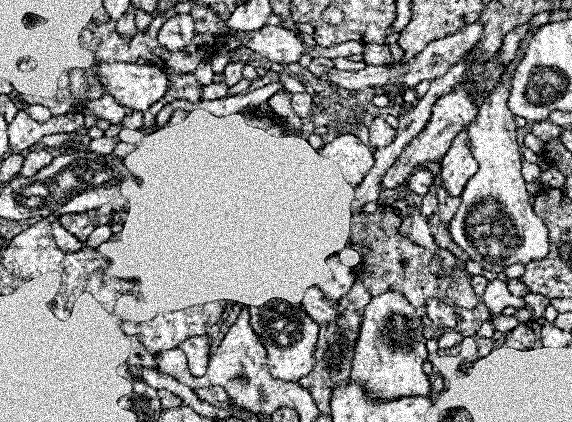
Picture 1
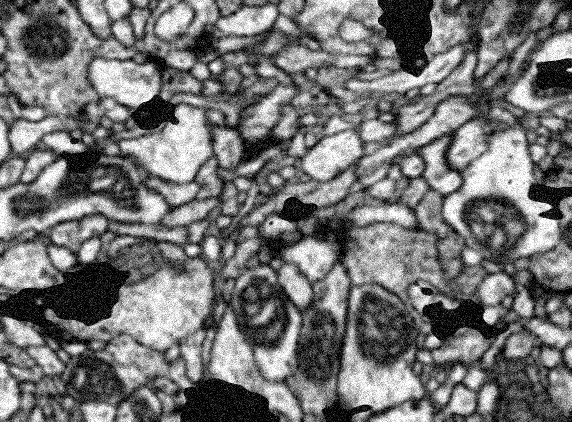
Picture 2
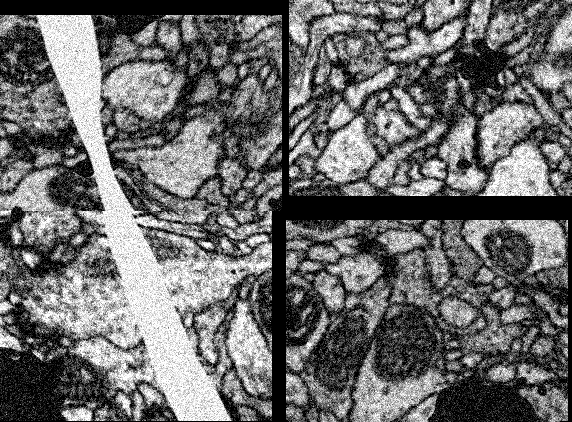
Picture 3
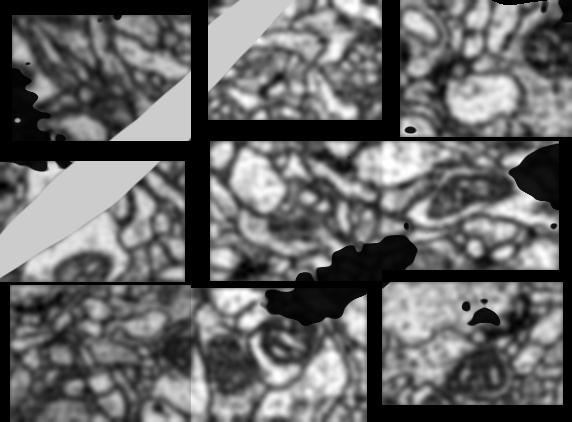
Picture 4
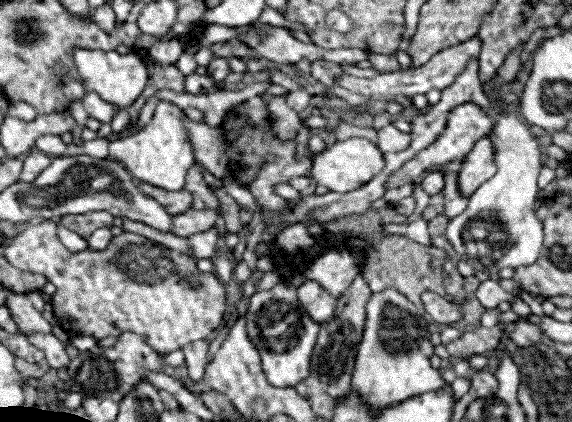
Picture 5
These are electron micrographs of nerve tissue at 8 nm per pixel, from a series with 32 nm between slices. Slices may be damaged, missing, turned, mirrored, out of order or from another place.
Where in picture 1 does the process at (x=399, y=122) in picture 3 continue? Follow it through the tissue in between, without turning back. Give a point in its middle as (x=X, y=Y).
(x=382, y=135)

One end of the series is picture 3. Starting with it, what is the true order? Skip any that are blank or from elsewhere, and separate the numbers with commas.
3, 4, 2, 5, 1

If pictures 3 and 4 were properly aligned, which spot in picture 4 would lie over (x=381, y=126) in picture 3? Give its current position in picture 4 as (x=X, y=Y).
(x=225, y=155)

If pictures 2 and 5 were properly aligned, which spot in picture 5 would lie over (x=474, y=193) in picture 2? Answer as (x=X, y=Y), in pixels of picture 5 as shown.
(x=474, y=215)

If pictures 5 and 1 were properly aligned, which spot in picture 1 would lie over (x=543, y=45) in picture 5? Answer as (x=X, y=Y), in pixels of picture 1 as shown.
(x=541, y=32)

